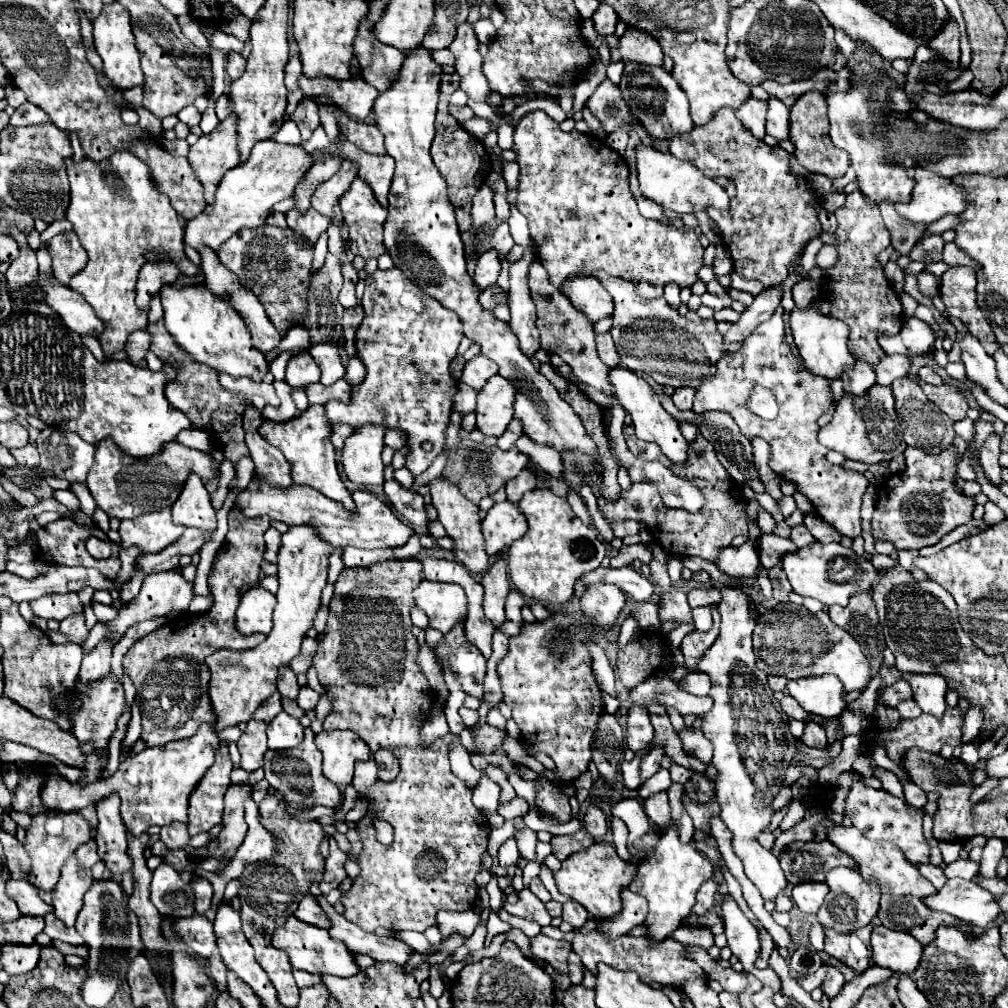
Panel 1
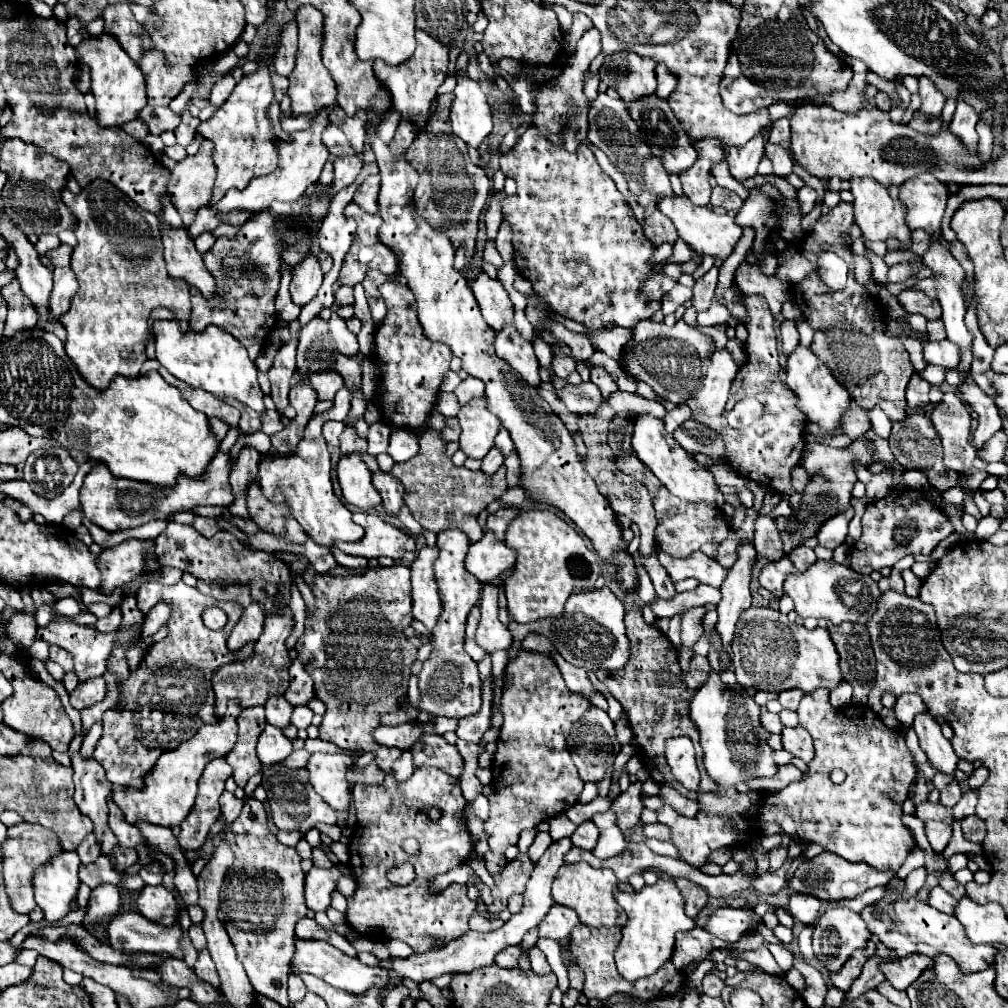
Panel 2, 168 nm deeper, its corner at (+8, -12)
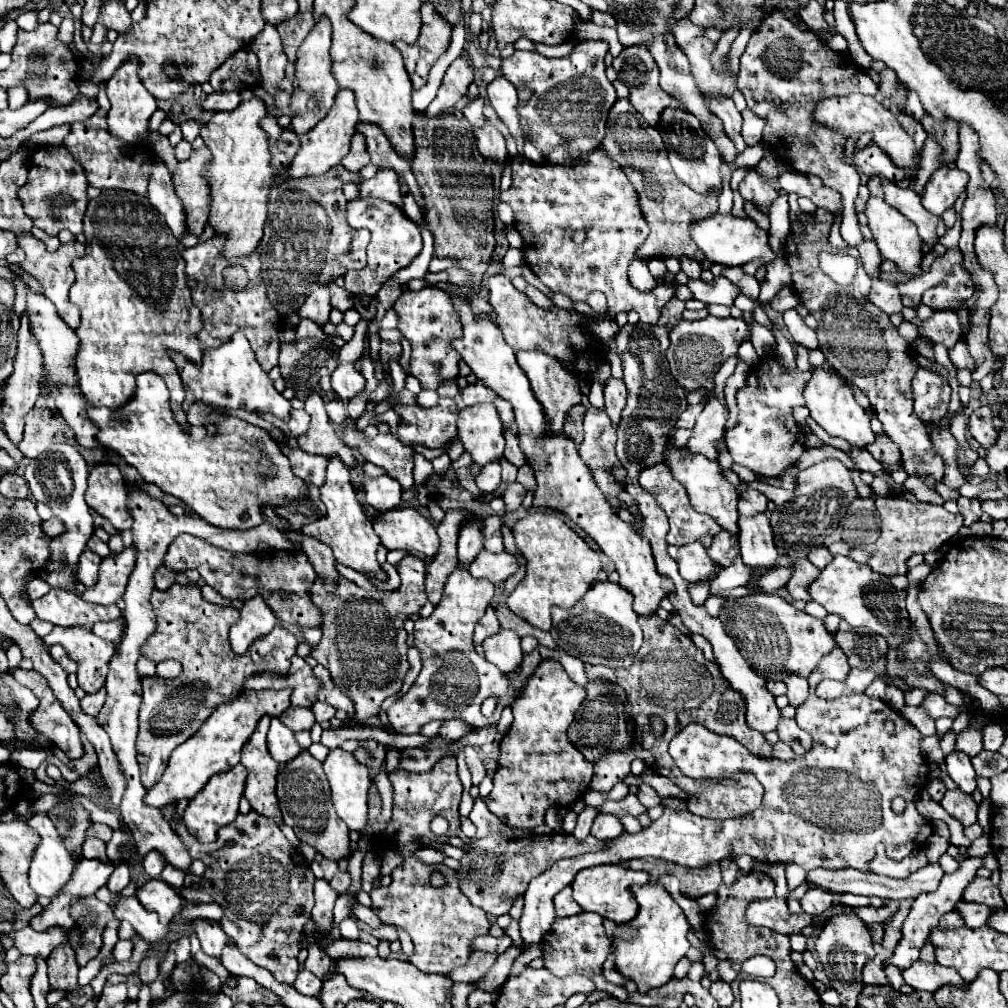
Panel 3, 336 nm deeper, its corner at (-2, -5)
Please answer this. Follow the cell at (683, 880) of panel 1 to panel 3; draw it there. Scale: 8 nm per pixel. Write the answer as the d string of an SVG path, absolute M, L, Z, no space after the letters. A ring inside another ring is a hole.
M633 885L633 895L639 903L639 913L629 923L621 923L613 931L613 955L615 955L615 969L637 983L639 993L647 993L649 989L665 985L673 979L675 963L685 957L687 949L691 947L687 941L689 923L673 901L673 897L661 885Z

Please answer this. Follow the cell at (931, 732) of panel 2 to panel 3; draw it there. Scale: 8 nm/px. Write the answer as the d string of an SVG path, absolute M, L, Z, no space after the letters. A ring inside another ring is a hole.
M955 751L945 759L945 765L949 777L959 785L959 789L967 795L973 795L973 791L977 789L977 773L971 765L971 757Z

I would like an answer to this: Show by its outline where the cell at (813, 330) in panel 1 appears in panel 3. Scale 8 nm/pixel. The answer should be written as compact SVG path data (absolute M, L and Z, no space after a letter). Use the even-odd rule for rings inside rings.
M815 367L813 369L813 377L811 381L807 383L807 389L805 389L805 405L807 409L811 411L811 417L817 421L817 425L821 429L825 429L831 437L841 437L845 439L851 447L857 447L857 449L867 449L867 445L871 445L875 441L875 433L871 431L869 427L869 417L867 413L863 411L863 407L855 401L851 389L845 385L845 381L835 375L835 373L829 373L827 367Z

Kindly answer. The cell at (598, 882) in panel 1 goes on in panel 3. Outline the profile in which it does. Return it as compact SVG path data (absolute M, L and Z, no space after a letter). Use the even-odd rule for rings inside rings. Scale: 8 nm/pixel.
M597 865L591 869L583 869L575 875L573 881L573 899L581 905L583 911L593 911L603 915L605 919L611 919L615 923L627 923L635 917L637 913L637 901L631 893L631 886L635 881L640 884L645 884L649 881L649 873L645 871L633 871L629 867L623 865Z

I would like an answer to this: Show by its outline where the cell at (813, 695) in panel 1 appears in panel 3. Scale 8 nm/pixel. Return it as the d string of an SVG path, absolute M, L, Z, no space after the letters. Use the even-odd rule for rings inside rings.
M787 675L787 677L783 679L783 683L787 685L789 705L793 705L793 707L803 705L809 695L809 683L807 683L807 679L795 677L795 675Z

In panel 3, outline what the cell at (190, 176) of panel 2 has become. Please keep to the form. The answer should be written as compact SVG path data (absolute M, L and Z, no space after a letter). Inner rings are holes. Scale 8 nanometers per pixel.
M199 147L191 153L187 161L181 161L173 173L175 193L183 203L185 225L191 235L201 235L207 225L207 209L211 203L209 185L203 179L203 169L211 155L205 147Z

